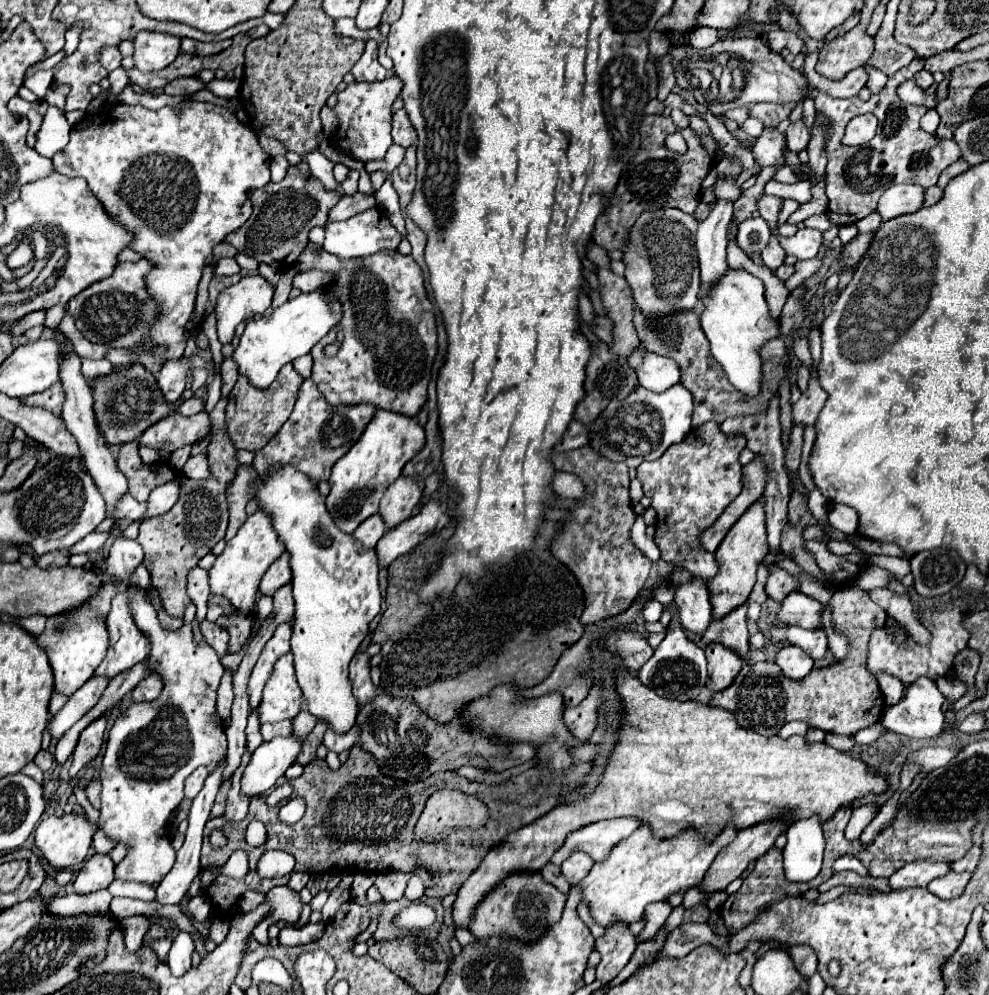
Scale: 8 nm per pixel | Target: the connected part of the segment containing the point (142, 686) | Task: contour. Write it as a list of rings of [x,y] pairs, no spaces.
[[[156,676],[144,678],[132,692],[132,702],[152,702],[160,694],[160,680]]]

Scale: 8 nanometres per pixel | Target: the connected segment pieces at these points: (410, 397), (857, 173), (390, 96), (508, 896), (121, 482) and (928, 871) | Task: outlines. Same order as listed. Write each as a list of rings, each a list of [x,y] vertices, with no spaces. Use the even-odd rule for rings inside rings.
[[[308,244],[308,248],[300,254],[296,270],[306,272],[312,268],[320,268],[336,276],[330,288],[344,308],[344,316],[340,324],[324,340],[320,340],[316,348],[312,348],[312,356],[314,356],[312,380],[316,382],[318,390],[324,394],[324,398],[330,404],[336,404],[336,406],[372,404],[382,410],[398,412],[404,416],[416,416],[426,402],[426,388],[428,388],[432,366],[438,354],[438,332],[436,332],[434,306],[428,300],[420,266],[414,262],[412,256],[402,256],[398,250],[378,252],[376,256],[368,256],[360,260],[336,260],[336,256],[328,256],[328,252],[324,250],[320,250],[320,254],[314,254],[312,244]],[[336,340],[340,342],[338,354],[326,356],[324,346],[334,344]],[[356,376],[378,376],[382,380],[362,382]]]
[[[922,58],[912,60],[908,68],[902,68],[896,76],[892,76],[886,88],[880,94],[874,94],[868,102],[862,102],[860,98],[836,100],[824,92],[814,94],[816,112],[822,112],[832,122],[828,148],[826,148],[828,152],[828,166],[826,166],[828,212],[826,216],[830,218],[832,226],[854,224],[862,220],[864,216],[868,216],[870,212],[874,212],[880,196],[892,184],[910,182],[910,184],[920,184],[924,188],[936,186],[942,170],[962,156],[954,140],[940,140],[934,134],[928,134],[920,128],[920,116],[924,116],[926,108],[904,104],[896,94],[896,88],[902,82],[912,80],[914,74],[920,72],[922,68],[924,68]],[[868,112],[872,112],[878,118],[878,134],[864,146],[858,146],[858,148],[842,146],[840,140],[844,136],[844,128],[850,122],[850,118],[868,114]],[[848,216],[854,216],[854,218],[848,218]]]
[[[388,76],[382,82],[352,82],[344,92],[338,94],[338,104],[334,112],[338,114],[340,126],[332,136],[336,148],[352,154],[360,162],[382,160],[386,150],[392,146],[392,104],[400,96],[402,80],[398,76]]]
[[[514,872],[512,876],[496,884],[496,888],[492,888],[492,892],[488,892],[488,896],[480,900],[480,904],[472,912],[468,930],[478,940],[486,940],[488,936],[502,936],[508,932],[508,936],[512,938],[532,942],[540,938],[550,924],[560,920],[564,904],[566,904],[566,894],[562,894],[556,886],[542,880],[540,872],[536,874]]]
[[[64,346],[60,350],[60,382],[62,382],[64,394],[66,394],[64,408],[62,408],[62,420],[64,420],[66,428],[72,432],[72,436],[78,440],[80,452],[84,456],[84,466],[92,474],[98,490],[102,492],[102,496],[106,500],[106,506],[108,506],[108,516],[112,518],[110,510],[114,506],[114,500],[120,500],[120,496],[128,492],[128,480],[126,480],[126,476],[122,476],[122,472],[118,472],[116,460],[114,460],[114,456],[112,456],[108,444],[104,442],[104,436],[102,436],[102,432],[100,432],[100,428],[96,424],[92,388],[90,388],[90,384],[84,380],[82,372],[80,372],[80,356],[70,346]]]
[[[928,860],[904,864],[900,870],[896,870],[888,884],[890,888],[906,888],[906,886],[928,886],[934,878],[940,878],[948,872],[948,864],[932,864]]]

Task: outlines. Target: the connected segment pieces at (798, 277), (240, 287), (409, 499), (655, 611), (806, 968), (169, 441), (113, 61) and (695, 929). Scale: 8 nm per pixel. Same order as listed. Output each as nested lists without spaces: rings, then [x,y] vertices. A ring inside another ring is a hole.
[[[818,254],[816,258],[812,258],[812,260],[802,260],[802,262],[796,262],[796,272],[794,272],[794,276],[792,278],[788,278],[784,284],[786,284],[786,288],[792,292],[794,288],[798,288],[804,280],[808,280],[818,268],[820,268],[820,264],[822,264],[822,254]]]
[[[244,276],[238,284],[224,288],[218,294],[218,300],[216,300],[216,330],[218,330],[218,340],[222,344],[232,342],[236,326],[240,322],[250,320],[256,314],[264,314],[270,308],[272,294],[274,294],[274,288],[262,276]]]
[[[400,476],[380,500],[380,516],[384,518],[386,528],[394,528],[406,518],[422,498],[422,488],[412,476]]]
[[[648,600],[648,602],[644,604],[642,616],[644,616],[646,622],[658,622],[660,616],[662,616],[662,610],[664,610],[664,606],[662,606],[660,602],[656,602],[656,600]]]
[[[796,944],[796,946],[790,946],[788,948],[788,954],[796,966],[796,970],[802,974],[802,976],[812,976],[816,972],[816,954],[812,952],[812,948],[804,946],[804,944]]]
[[[180,398],[174,404],[172,416],[168,414],[166,418],[158,420],[140,436],[140,444],[172,454],[174,450],[178,450],[186,444],[196,444],[210,436],[212,426],[210,426],[208,412],[200,412],[196,416],[184,418],[178,414],[178,406],[182,404],[182,400],[184,398]]]
[[[104,48],[104,52],[100,54],[100,64],[112,72],[116,68],[120,68],[120,62],[122,62],[122,54],[118,48]]]
[[[682,924],[678,926],[674,932],[668,934],[664,948],[658,952],[658,956],[654,960],[650,960],[648,964],[656,962],[658,958],[684,958],[688,956],[688,952],[692,952],[696,946],[702,944],[712,944],[716,948],[720,948],[728,938],[724,936],[714,936],[714,932],[710,930],[708,924]]]

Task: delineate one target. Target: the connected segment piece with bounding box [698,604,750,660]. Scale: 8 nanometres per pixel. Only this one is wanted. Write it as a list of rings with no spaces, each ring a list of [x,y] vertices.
[[[746,604],[730,612],[718,622],[712,622],[710,628],[704,632],[700,646],[708,646],[712,642],[718,642],[726,646],[728,650],[736,652],[742,660],[750,658],[750,646],[748,646],[748,630],[746,630]]]

